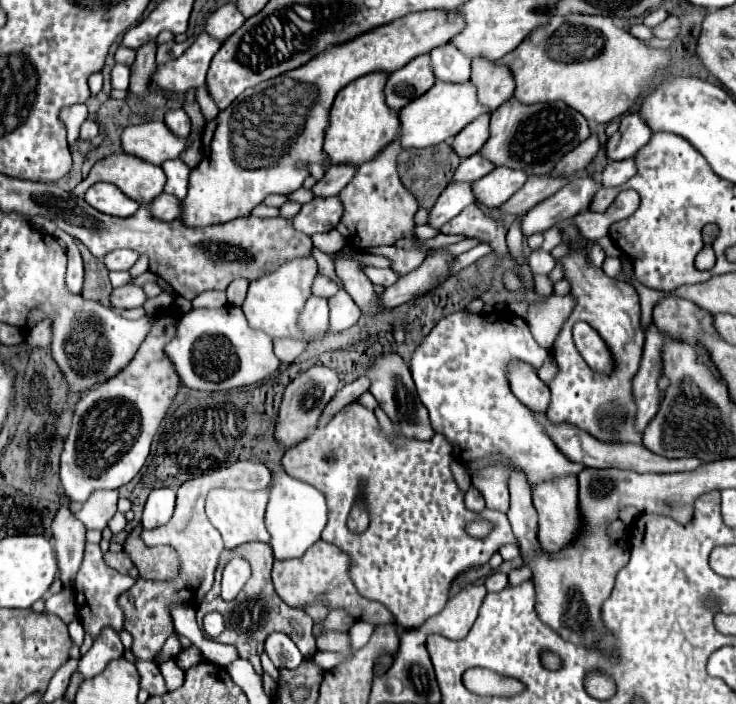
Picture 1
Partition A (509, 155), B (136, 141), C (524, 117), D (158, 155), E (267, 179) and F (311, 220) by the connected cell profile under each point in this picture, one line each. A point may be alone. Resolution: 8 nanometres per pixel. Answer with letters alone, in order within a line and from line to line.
A C
B D
E
F

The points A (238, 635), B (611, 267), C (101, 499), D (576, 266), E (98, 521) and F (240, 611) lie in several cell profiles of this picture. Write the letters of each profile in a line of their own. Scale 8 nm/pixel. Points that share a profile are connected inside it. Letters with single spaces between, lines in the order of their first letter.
A F
B
C E
D

